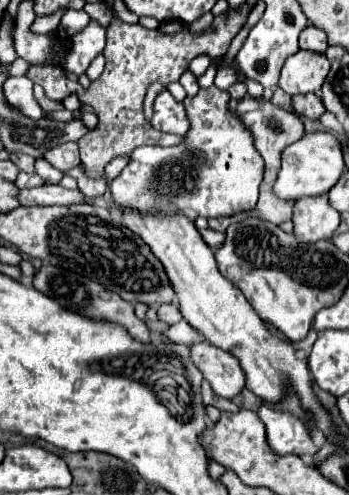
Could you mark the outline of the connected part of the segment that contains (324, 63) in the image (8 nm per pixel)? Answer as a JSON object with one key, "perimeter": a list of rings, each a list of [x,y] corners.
{"perimeter":[[[298,51],[290,55],[282,67],[280,75],[280,89],[288,95],[298,93],[320,93],[320,87],[330,71],[330,61],[326,55],[312,53],[312,51]]]}

